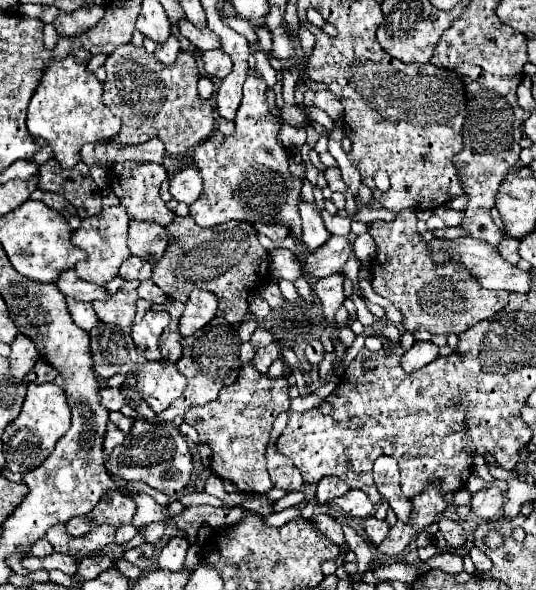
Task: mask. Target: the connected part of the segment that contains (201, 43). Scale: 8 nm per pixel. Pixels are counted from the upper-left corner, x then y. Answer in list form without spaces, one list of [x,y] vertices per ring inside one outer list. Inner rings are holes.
[[[183,18],[183,20],[179,22],[179,32],[181,32],[181,36],[189,38],[189,40],[191,40],[199,50],[203,50],[203,52],[221,46],[221,44],[217,42],[217,36],[215,36],[209,28],[197,28],[197,26],[189,24],[187,18]]]

